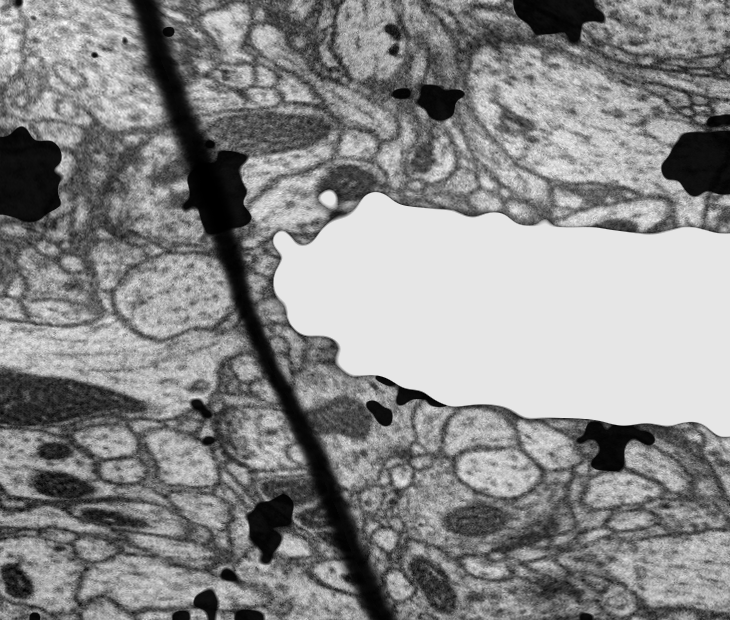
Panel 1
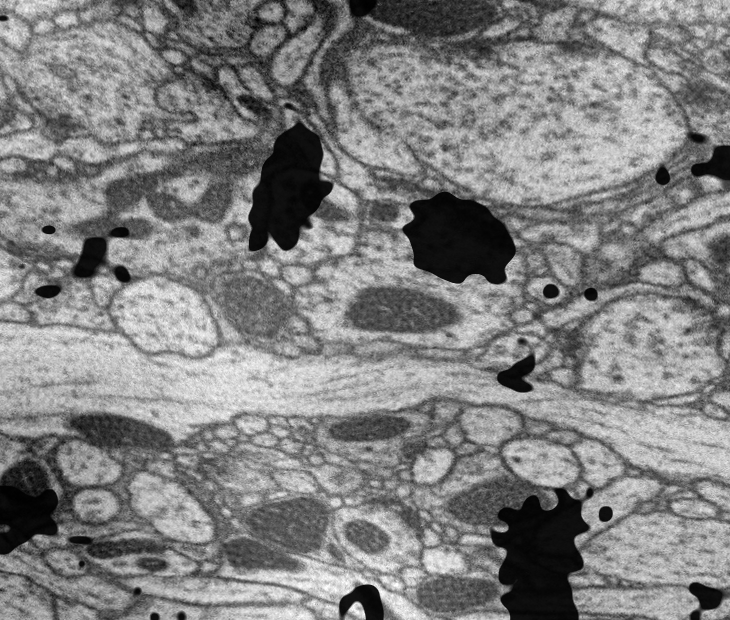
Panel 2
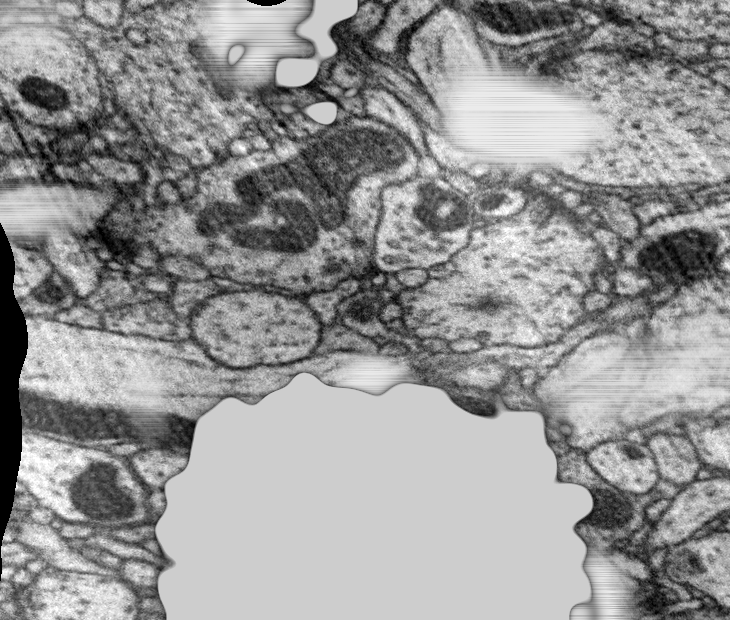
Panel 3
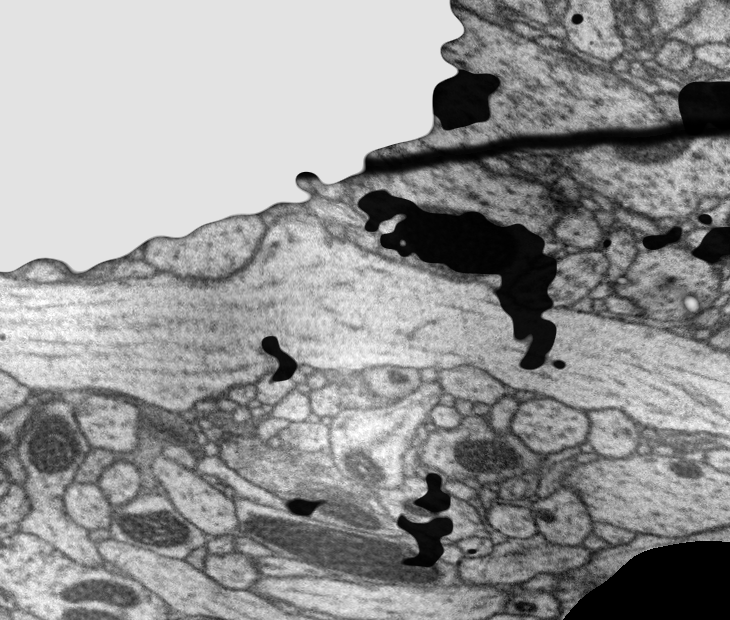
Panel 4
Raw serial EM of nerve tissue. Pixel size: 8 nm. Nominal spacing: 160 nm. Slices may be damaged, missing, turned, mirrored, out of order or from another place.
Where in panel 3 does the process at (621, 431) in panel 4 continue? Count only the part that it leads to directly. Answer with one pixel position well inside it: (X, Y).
(675, 456)

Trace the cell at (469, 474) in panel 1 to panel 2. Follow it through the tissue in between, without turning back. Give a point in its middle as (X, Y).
(549, 465)

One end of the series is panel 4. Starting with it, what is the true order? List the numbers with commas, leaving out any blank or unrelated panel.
4, 2, 3, 1

